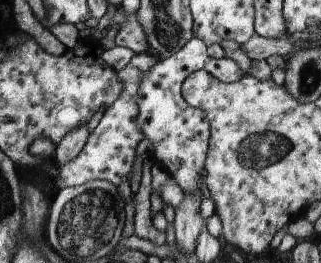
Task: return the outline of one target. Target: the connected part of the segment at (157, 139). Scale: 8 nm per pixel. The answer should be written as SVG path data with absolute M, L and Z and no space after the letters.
M193 36L178 53L172 54L166 59L158 59L157 64L153 65L141 79L137 96L135 97L135 104L139 113L136 118L137 126L142 135L152 143L151 158L175 179L184 193L196 193L201 200L202 196L200 196L200 190L197 188L197 180L200 178L200 172L205 166L205 159L209 150L209 121L207 120L207 115L201 109L189 106L184 101L181 96L181 85L192 72L201 69L206 70L219 82L225 84L234 83L244 76L244 72L240 71L234 60L226 57L211 59L207 55L207 48L208 46L199 37Z

